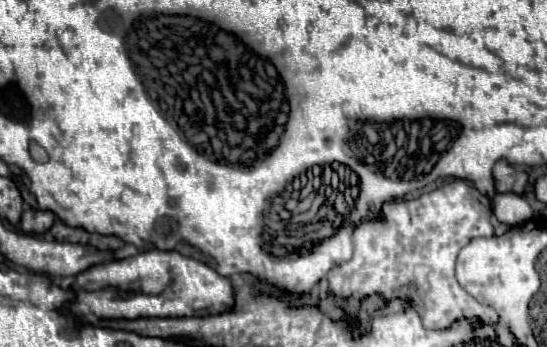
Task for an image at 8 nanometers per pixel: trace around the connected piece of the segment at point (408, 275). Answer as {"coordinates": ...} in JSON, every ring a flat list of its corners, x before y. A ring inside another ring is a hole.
{"coordinates":[[448,181,442,187,424,193,412,201,392,201,382,207,382,219,364,221,354,229,354,253,350,261,334,267,328,273,330,293,342,299,366,299,370,295,380,295,384,301,406,299,418,315,422,315,422,325,426,329,446,329,460,319,480,319,482,323,498,323,498,313,492,307,478,303,468,295,454,277,454,263,458,251,474,237,492,237,494,227,490,223,492,203,482,195,470,181]]}

